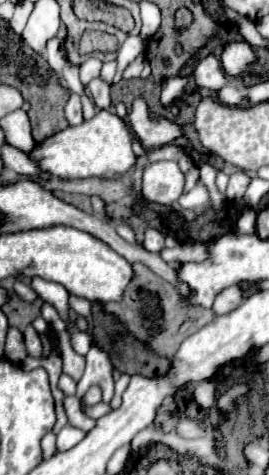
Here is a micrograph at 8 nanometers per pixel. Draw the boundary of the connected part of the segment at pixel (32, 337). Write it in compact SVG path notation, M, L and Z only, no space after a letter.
M29 325L25 331L25 345L27 345L29 357L41 357L43 355L43 343L41 343L39 333L33 329L33 325Z

